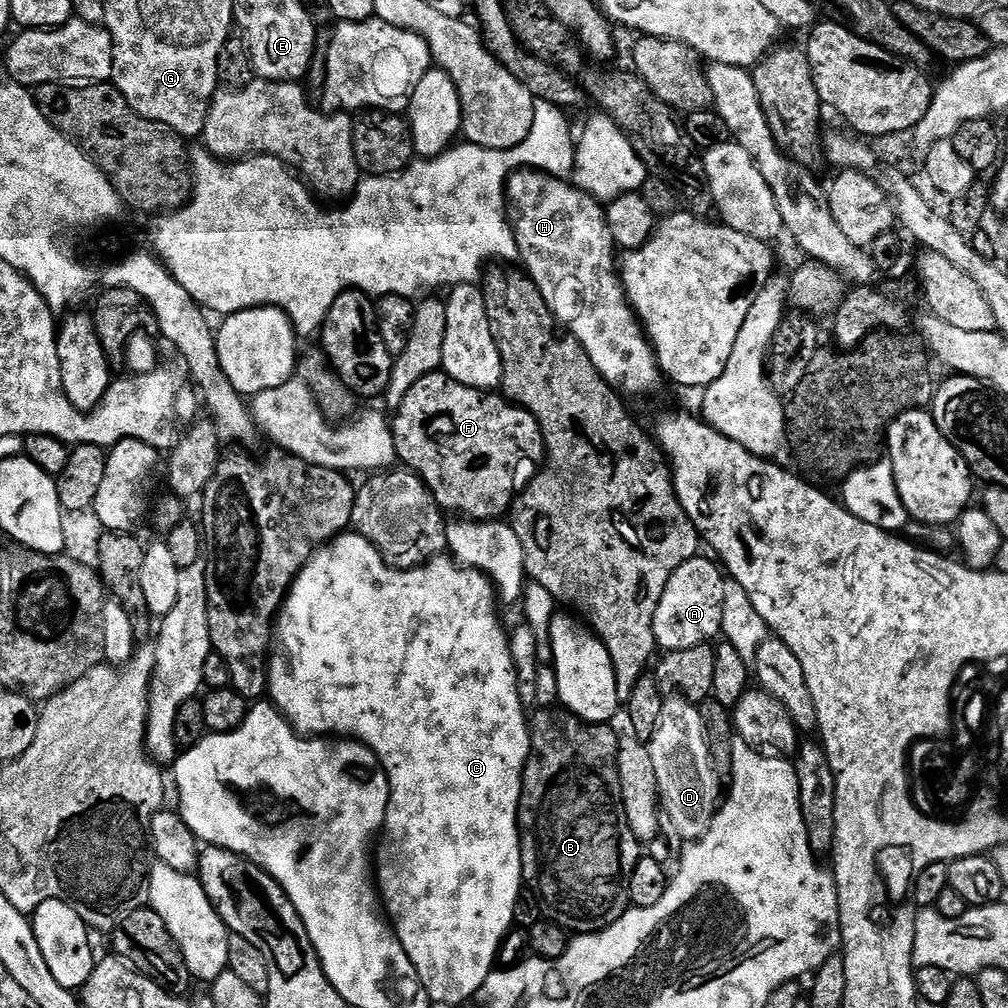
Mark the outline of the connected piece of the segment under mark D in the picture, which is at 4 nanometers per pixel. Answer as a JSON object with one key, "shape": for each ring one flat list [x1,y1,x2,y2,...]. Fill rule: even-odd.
{"shape":[[683,698,665,699,658,726,651,740,647,741,647,746,650,758,654,758,654,775,658,777,661,809,670,814,675,829,686,842,701,840,716,817,722,800,722,788,720,792,721,777,714,771,712,757,708,755,708,739,704,736,704,723,699,707,693,701]]}

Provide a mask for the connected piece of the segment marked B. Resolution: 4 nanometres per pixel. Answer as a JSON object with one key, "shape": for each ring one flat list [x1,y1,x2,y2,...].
{"shape":[[560,706,540,708,533,711,530,716,530,727,532,730,532,745,528,761,524,767,522,778,522,790,520,791,520,805,516,815,516,824,520,828,520,853,522,854,522,870,524,871,523,883,536,895,540,903,540,911,551,923,567,930,572,934,583,934,585,932,600,932,610,927,622,914,628,911,630,901,628,898,628,883,630,874,634,874,634,866,640,861,642,846,634,838,634,830,626,822,624,804,620,801,620,779,616,769,618,758,618,746,620,736,612,729,611,723,591,724,580,720,576,716,566,714,565,709]]}

